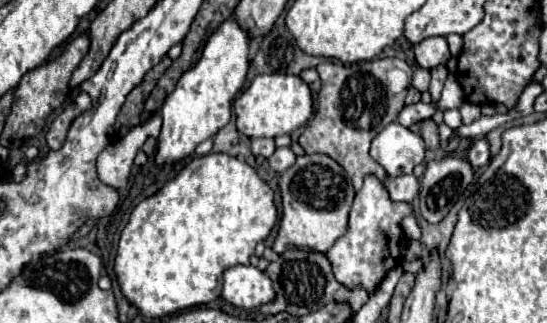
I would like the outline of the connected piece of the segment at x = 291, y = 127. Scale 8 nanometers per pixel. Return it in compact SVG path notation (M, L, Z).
M271 73L257 75L251 85L235 99L233 111L237 117L237 129L247 137L277 137L287 135L309 121L313 115L313 99L307 83L301 77Z

